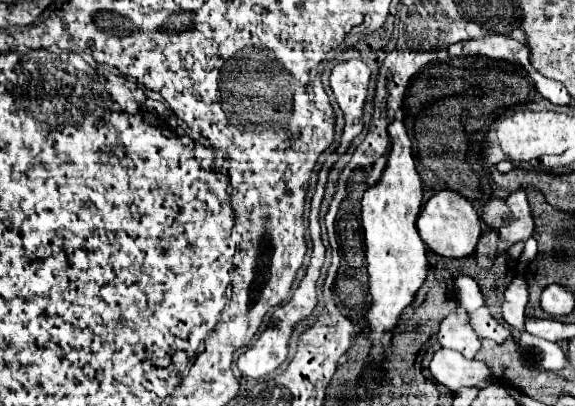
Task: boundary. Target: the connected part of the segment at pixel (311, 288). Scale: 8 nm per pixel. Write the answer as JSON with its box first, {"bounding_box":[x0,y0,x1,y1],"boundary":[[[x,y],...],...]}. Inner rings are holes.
{"bounding_box":[237,158,331,378],"boundary":[[[331,158],[325,162],[323,170],[319,172],[319,182],[317,182],[317,190],[315,190],[315,196],[311,200],[311,216],[309,216],[309,234],[311,234],[311,240],[313,240],[313,252],[311,252],[311,262],[305,270],[305,276],[303,280],[299,282],[299,286],[295,288],[293,296],[289,302],[277,306],[277,310],[273,310],[271,314],[271,326],[265,328],[265,332],[261,332],[261,336],[257,338],[255,346],[249,348],[245,354],[239,356],[237,360],[237,368],[241,370],[243,376],[249,376],[249,378],[265,378],[267,374],[271,374],[273,370],[277,370],[283,360],[287,358],[287,346],[289,346],[289,336],[291,336],[291,328],[303,320],[305,316],[311,314],[311,310],[315,308],[317,304],[317,294],[315,294],[315,286],[317,286],[317,278],[319,278],[319,270],[323,266],[323,258],[325,258],[325,246],[321,242],[321,228],[319,228],[319,204],[321,204],[321,198],[323,198],[323,188],[325,188],[325,180],[327,180],[327,170],[331,168]]]}

